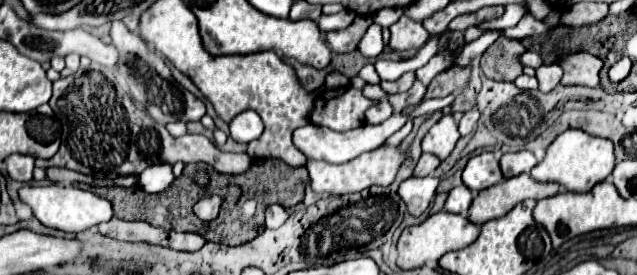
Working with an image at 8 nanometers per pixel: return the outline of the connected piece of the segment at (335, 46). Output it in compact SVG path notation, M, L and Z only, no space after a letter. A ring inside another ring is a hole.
M356 16L354 22L346 28L346 30L338 30L338 32L328 32L328 46L332 52L336 54L344 54L344 52L352 52L358 48L366 28L372 24L372 18L368 16Z

